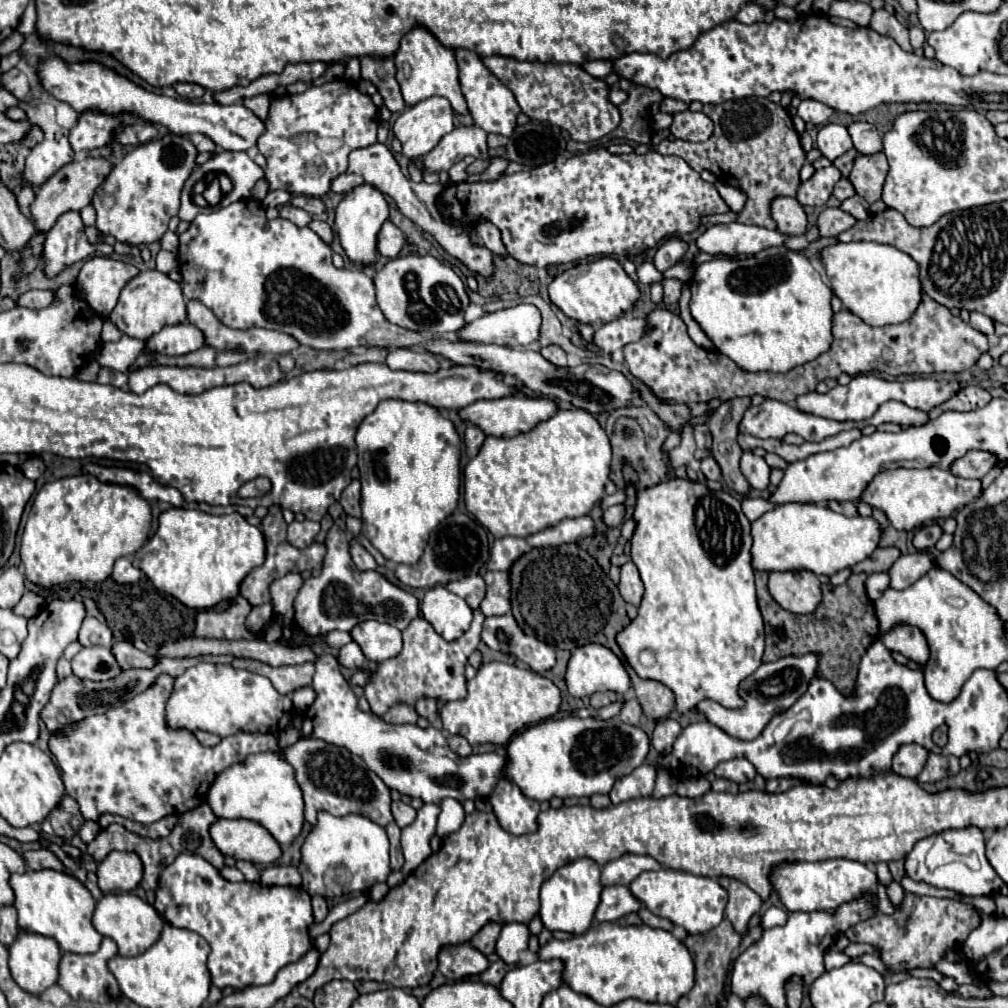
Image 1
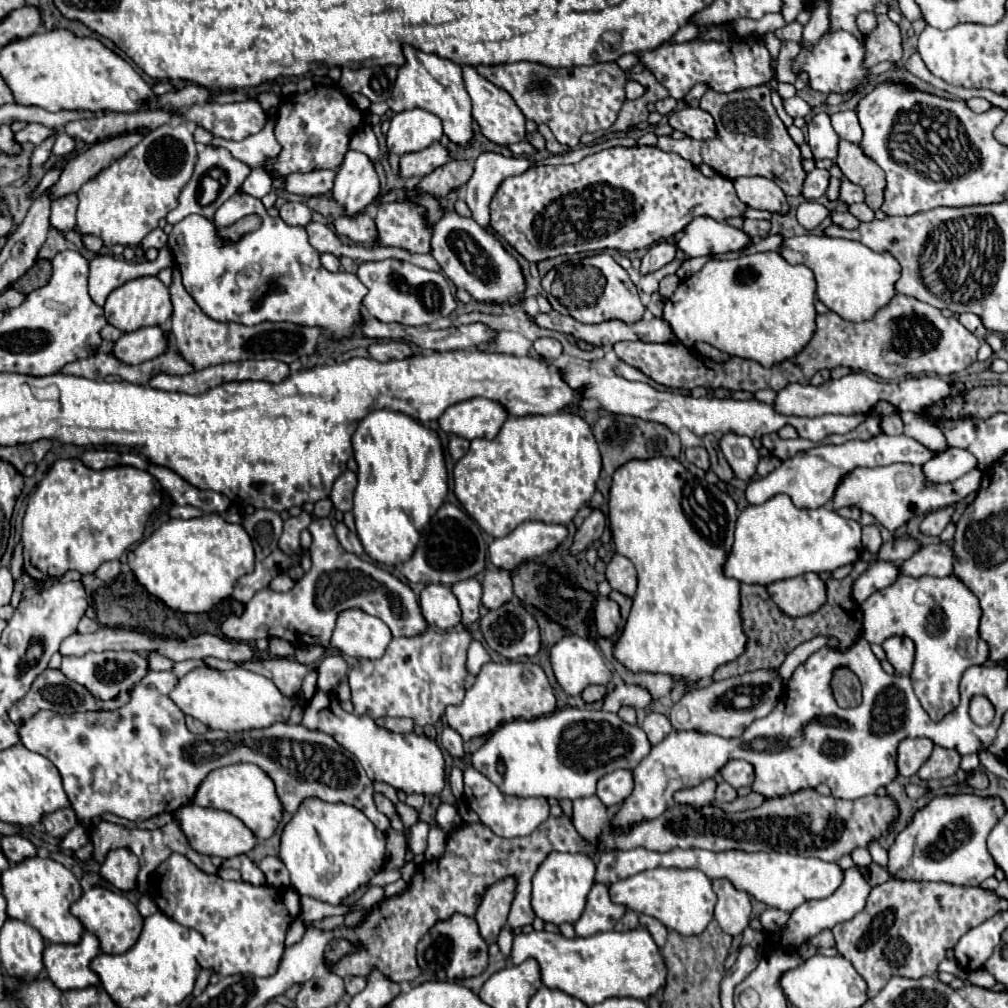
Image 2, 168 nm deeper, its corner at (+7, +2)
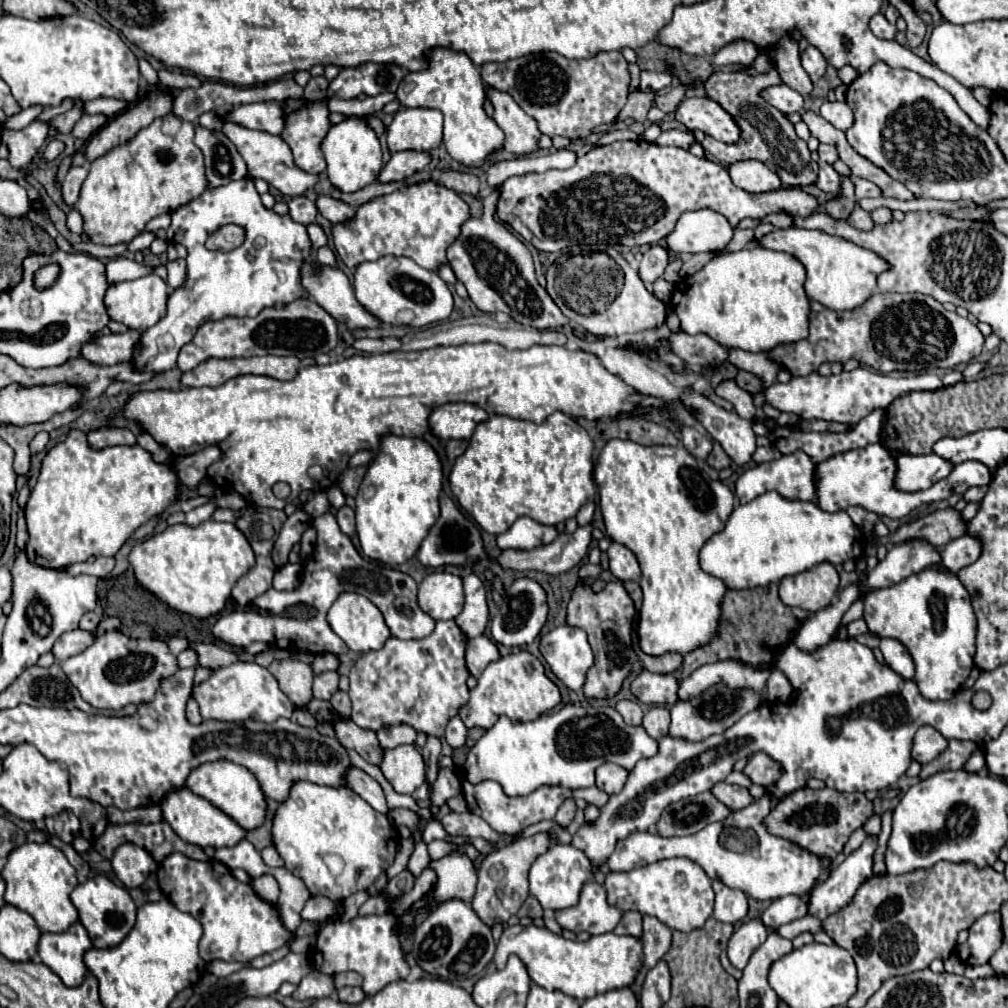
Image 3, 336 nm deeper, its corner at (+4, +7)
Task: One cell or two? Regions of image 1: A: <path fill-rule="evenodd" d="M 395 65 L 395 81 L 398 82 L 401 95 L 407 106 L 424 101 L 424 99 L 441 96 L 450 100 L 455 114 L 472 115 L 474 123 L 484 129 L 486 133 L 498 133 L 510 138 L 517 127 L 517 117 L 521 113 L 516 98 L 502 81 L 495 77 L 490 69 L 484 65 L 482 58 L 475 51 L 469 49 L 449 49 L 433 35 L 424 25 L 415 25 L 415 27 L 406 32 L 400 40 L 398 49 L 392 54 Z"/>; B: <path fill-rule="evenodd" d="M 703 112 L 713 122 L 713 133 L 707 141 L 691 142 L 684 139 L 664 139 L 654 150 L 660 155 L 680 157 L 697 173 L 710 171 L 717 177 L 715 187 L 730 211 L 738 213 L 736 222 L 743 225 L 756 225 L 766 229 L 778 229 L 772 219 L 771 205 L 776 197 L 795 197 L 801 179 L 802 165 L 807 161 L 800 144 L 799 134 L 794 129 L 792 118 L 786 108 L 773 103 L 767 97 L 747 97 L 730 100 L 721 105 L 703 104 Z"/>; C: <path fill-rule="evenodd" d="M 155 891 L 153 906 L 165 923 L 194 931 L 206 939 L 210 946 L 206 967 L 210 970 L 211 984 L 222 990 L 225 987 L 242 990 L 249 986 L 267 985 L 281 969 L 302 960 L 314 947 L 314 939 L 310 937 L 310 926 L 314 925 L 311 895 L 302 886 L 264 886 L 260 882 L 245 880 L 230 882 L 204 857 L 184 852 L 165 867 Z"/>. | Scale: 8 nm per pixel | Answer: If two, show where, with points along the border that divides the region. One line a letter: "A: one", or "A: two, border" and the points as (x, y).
A: two, border (453, 50), (461, 95), (469, 112)
B: two, border (717, 181), (720, 180), (735, 186), (745, 196), (744, 204), (738, 213)
C: one

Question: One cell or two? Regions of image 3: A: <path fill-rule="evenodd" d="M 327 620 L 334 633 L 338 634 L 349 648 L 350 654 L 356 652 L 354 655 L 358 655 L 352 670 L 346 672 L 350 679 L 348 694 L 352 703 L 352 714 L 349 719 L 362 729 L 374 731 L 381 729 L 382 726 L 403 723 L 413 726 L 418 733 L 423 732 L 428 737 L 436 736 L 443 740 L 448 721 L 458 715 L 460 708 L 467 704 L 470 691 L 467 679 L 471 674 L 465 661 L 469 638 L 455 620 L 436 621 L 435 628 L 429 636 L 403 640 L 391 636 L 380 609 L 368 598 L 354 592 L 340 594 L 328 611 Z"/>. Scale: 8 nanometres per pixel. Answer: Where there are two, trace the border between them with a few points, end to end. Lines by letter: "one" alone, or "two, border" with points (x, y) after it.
A: two, border (391, 637), (380, 649), (357, 654)

